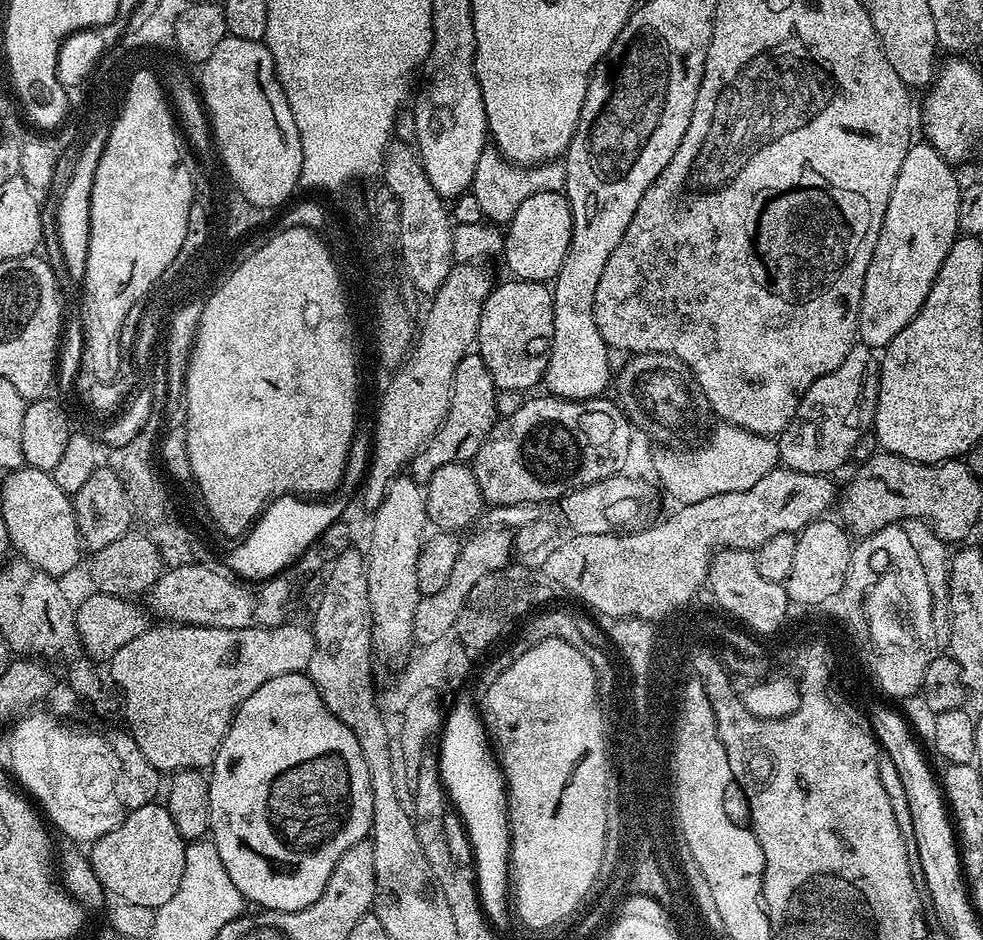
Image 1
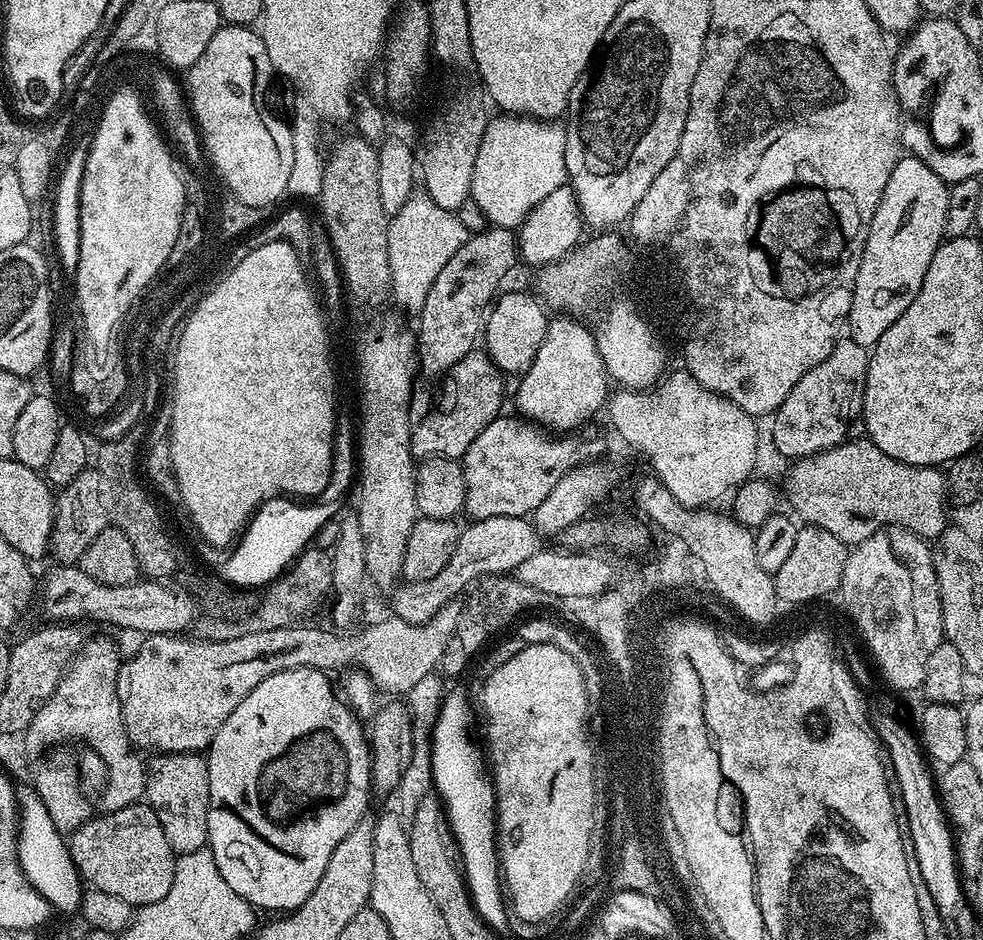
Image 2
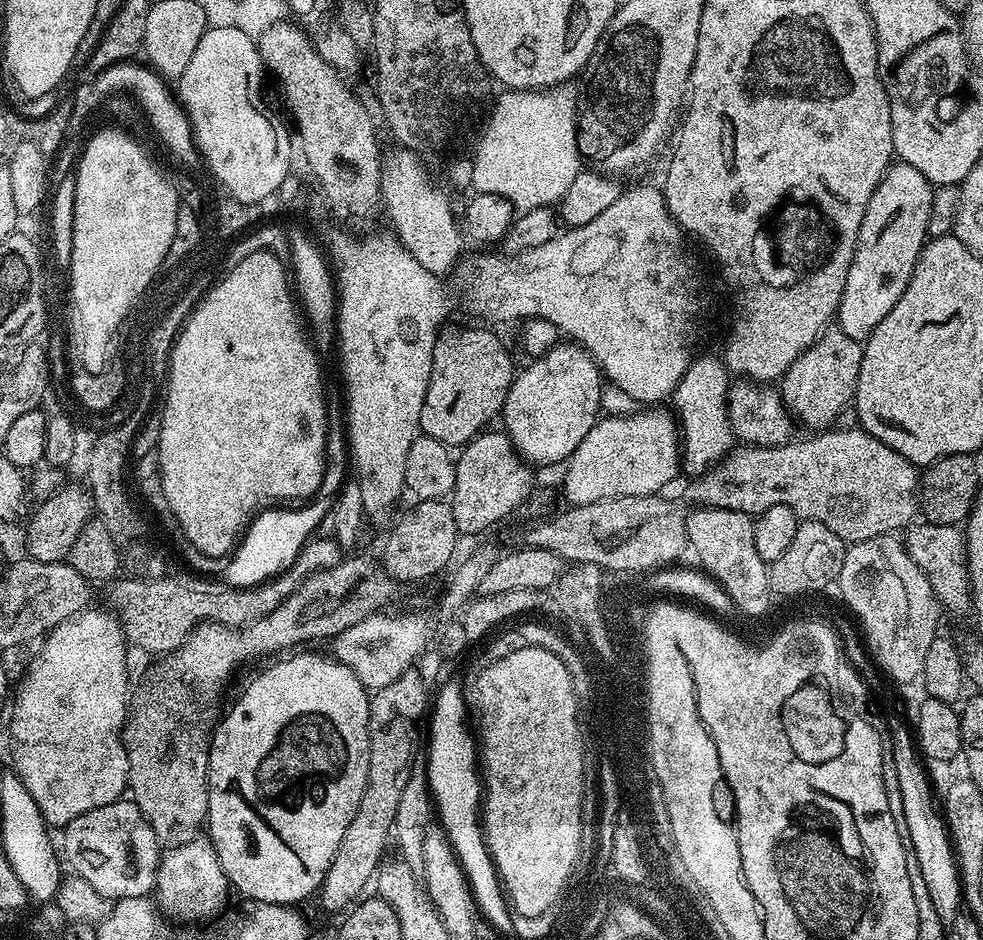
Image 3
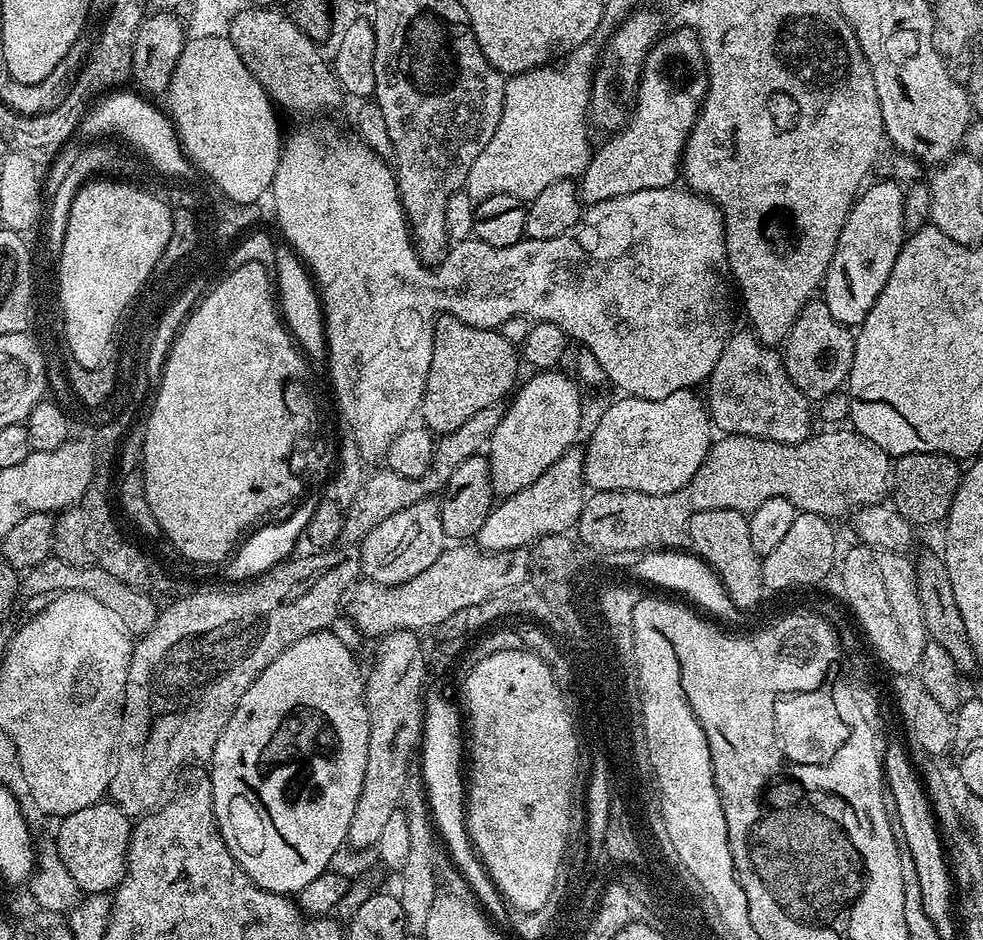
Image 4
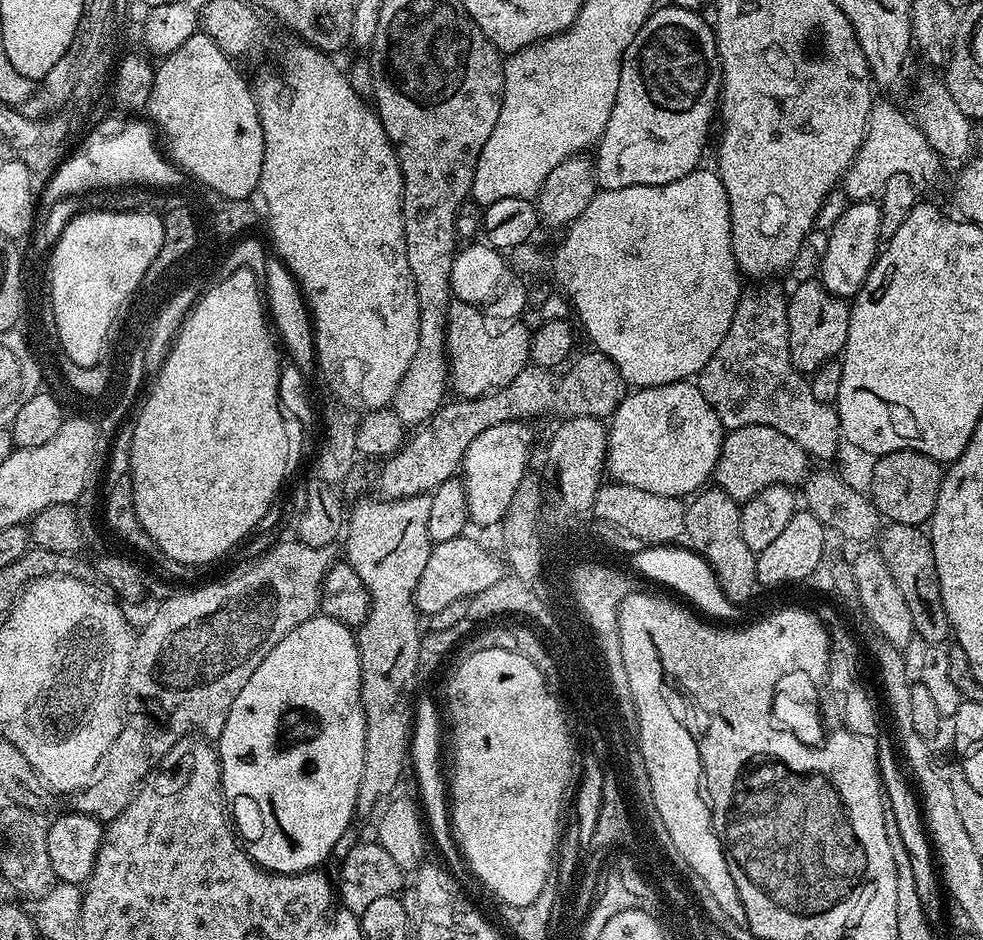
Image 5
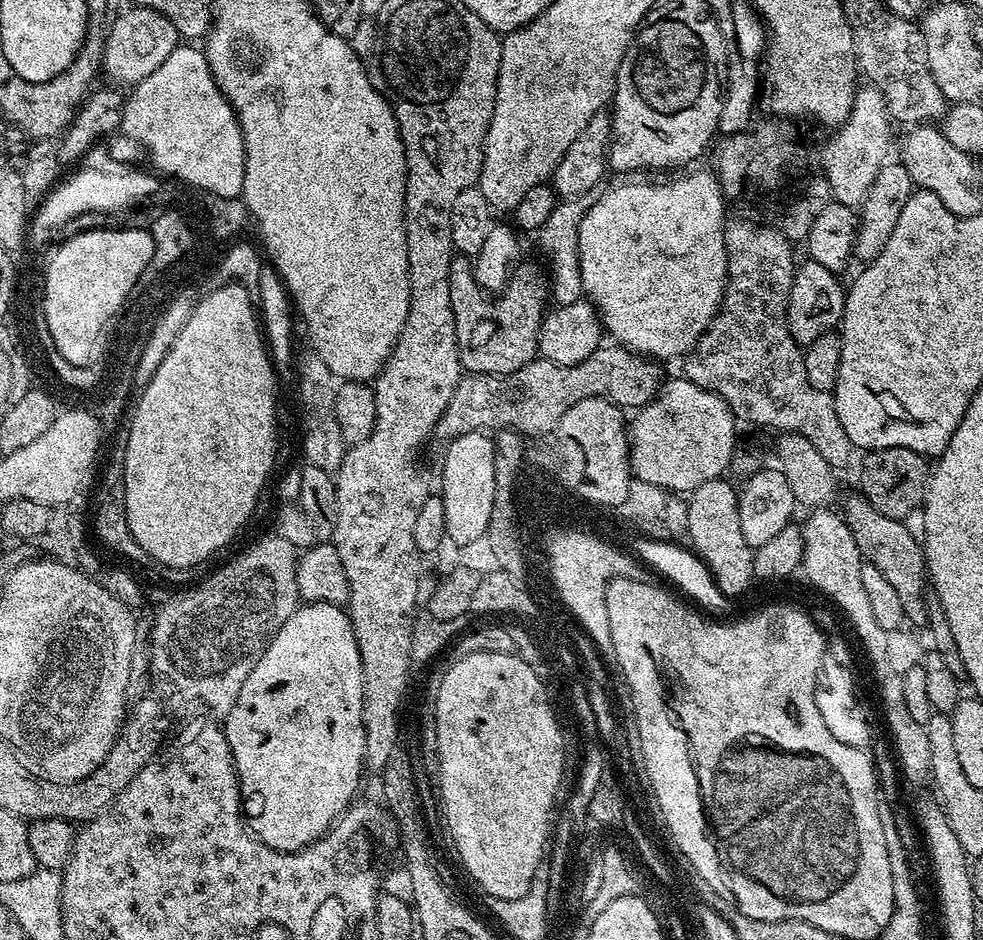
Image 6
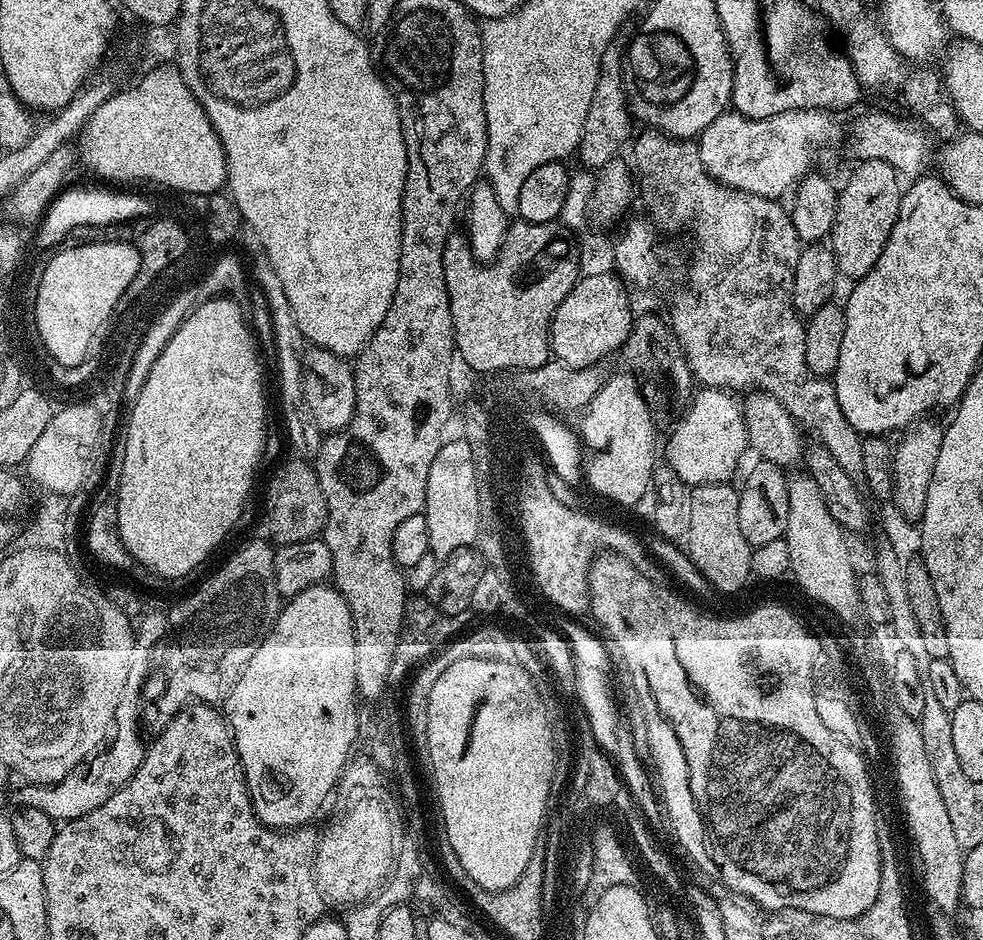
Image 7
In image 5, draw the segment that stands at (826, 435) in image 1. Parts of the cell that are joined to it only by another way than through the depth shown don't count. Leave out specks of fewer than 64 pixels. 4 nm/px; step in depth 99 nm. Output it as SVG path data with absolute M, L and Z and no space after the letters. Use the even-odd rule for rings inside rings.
M819 279L804 280L792 296L787 297L788 302L788 341L790 342L790 358L799 372L813 374L819 371L828 361L835 361L844 351L846 334L850 330L850 308L841 297L830 294Z

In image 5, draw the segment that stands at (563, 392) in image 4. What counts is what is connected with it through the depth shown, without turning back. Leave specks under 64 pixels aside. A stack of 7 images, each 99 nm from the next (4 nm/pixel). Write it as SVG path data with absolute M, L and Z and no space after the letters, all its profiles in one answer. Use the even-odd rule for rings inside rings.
M507 420L498 426L490 426L490 430L482 430L482 434L478 434L478 438L474 438L474 442L470 442L470 446L466 446L462 479L468 503L468 519L473 525L476 523L496 526L507 514L507 508L510 506L511 498L514 496L518 484L530 472L528 459L532 456L532 426L531 423L523 420Z

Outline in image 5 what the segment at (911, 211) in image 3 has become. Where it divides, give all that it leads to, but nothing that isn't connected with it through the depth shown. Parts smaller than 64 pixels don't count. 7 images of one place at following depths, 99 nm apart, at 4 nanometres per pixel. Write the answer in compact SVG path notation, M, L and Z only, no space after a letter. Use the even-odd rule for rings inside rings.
M861 200L849 203L847 206L849 208L833 222L832 229L828 232L828 241L824 244L824 257L820 260L820 273L818 273L818 279L824 288L830 294L841 298L851 298L858 294L862 282L866 282L866 278L870 274L872 263L876 260L878 249L882 244L879 203L872 200Z

